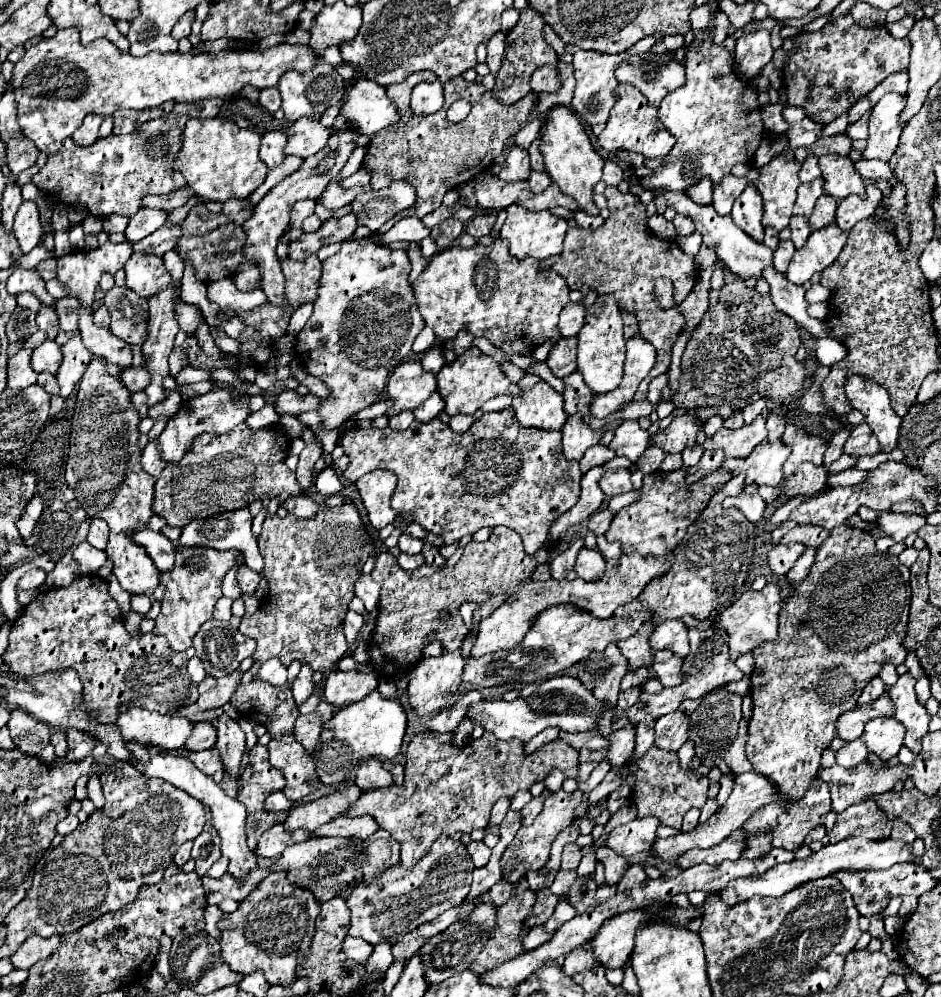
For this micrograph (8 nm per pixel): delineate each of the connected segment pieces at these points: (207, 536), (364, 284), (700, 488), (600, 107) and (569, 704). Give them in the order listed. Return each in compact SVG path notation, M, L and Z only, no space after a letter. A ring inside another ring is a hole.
M249 508L245 510L235 510L235 512L223 512L223 514L217 514L217 516L211 516L211 518L205 518L205 520L193 520L189 522L185 528L183 528L183 534L179 536L177 540L177 546L181 548L187 548L187 546L203 546L203 548L213 548L213 550L241 550L243 556L245 556L245 564L249 570L257 572L261 582L257 586L257 592L255 596L259 600L263 600L267 596L267 590L269 590L269 584L263 576L263 558L257 550L257 540L251 532L251 514L249 514Z
M345 240L341 250L323 262L321 286L315 298L313 316L305 328L297 334L295 354L305 370L327 384L329 396L321 398L317 414L321 416L323 430L337 430L351 420L359 410L379 400L385 390L385 382L395 366L409 356L415 336L423 330L425 322L417 310L413 292L407 284L411 262L405 250L391 250L387 246L373 244L371 240Z
M685 468L675 472L653 472L643 478L641 498L613 516L609 530L605 532L607 542L619 540L623 544L625 554L641 554L649 556L665 556L669 554L685 536L689 524L695 522L699 512L707 506L713 496L713 488L731 480L729 470L719 470L709 474L705 482L695 482L693 486L685 486Z
M643 38L637 42L637 46L621 52L621 54L605 54L605 52L587 52L587 50L581 50L577 46L569 46L567 52L573 54L573 70L575 70L575 80L577 80L577 86L575 86L575 96L571 100L571 106L575 108L575 112L579 114L579 118L583 122L587 122L589 126L595 126L599 122L607 122L609 118L609 110L613 108L615 104L615 88L619 86L617 78L615 78L615 70L619 64L627 62L631 56L637 56L637 54L645 54L649 52L651 44L655 44L657 40L655 38Z
M555 676L545 680L537 686L537 690L527 698L515 698L513 702L505 700L481 700L469 708L469 718L481 724L485 730L491 730L497 738L509 740L519 738L523 742L529 742L533 736L537 736L541 730L549 726L557 726L565 732L593 732L603 738L607 738L613 732L617 706L607 706L605 702L597 700L577 678L571 676Z

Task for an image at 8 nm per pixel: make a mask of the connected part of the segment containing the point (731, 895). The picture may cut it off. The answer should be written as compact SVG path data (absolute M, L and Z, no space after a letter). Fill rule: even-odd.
M857 838L851 842L837 842L837 844L827 844L819 852L813 852L805 860L793 860L789 864L779 864L773 870L769 870L761 878L737 878L737 882L729 882L725 890L721 890L721 900L725 904L733 906L737 902L745 902L751 896L781 896L789 892L791 888L815 880L815 878L825 878L831 876L837 870L883 870L889 868L897 862L911 862L911 848L905 842L893 842L893 840L865 840Z

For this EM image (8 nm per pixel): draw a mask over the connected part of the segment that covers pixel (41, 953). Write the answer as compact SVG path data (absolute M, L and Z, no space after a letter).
M33 936L27 938L19 950L11 956L11 962L15 968L19 970L29 970L35 962L49 958L59 946L59 936L53 938L41 938L41 936Z

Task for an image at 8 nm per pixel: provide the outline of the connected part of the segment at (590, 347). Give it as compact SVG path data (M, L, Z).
M601 294L597 300L585 310L585 324L577 334L577 370L583 380L595 394L611 392L619 386L623 376L625 362L625 338L623 338L623 320L619 314L619 306L611 294Z

